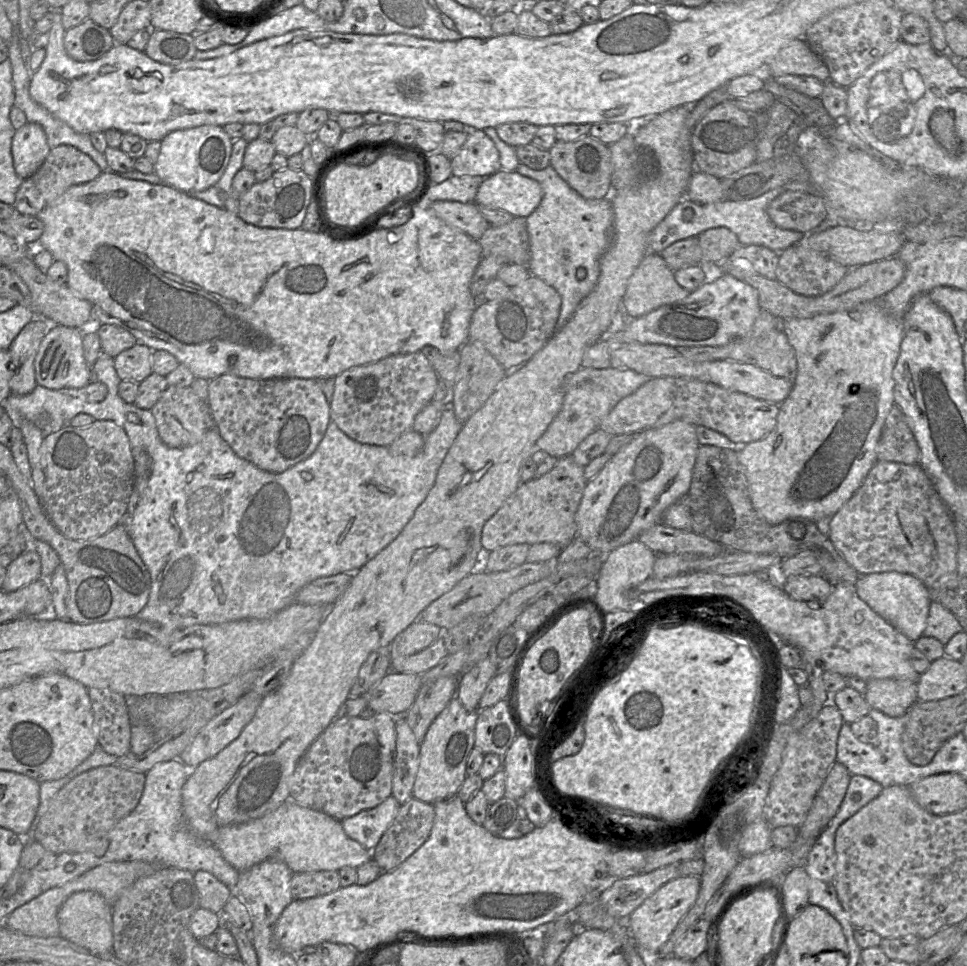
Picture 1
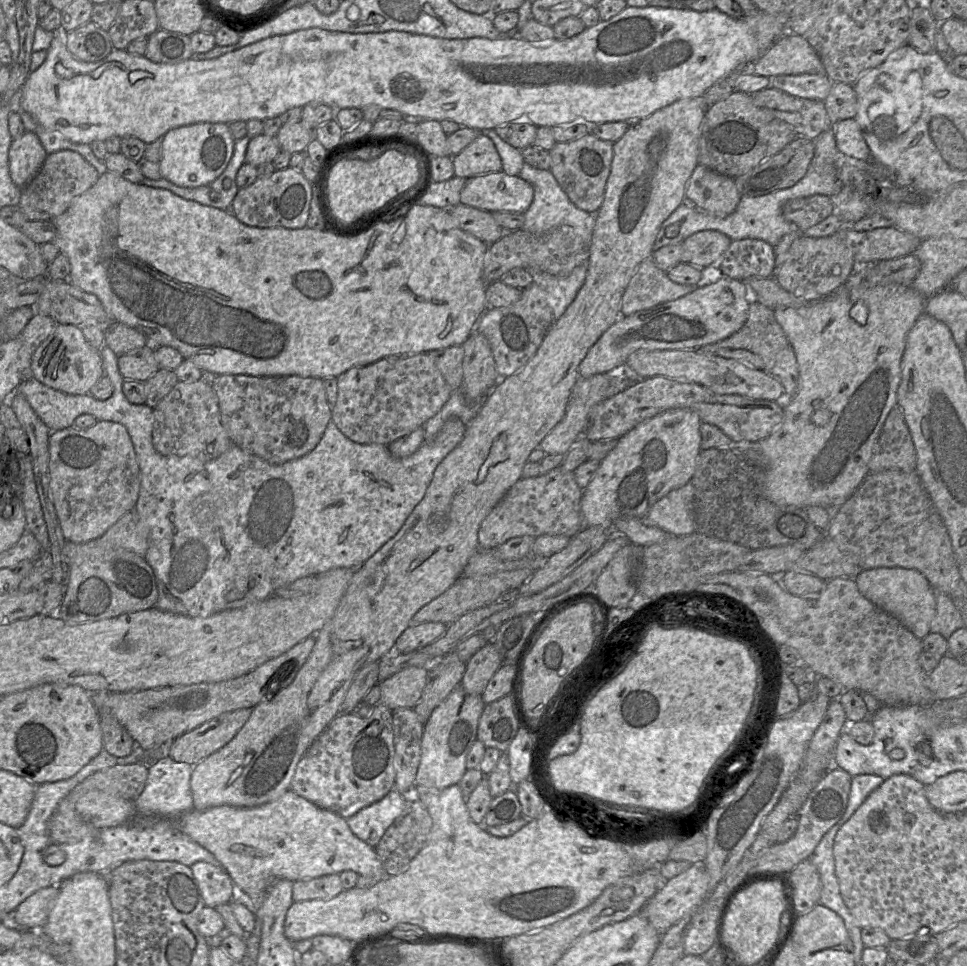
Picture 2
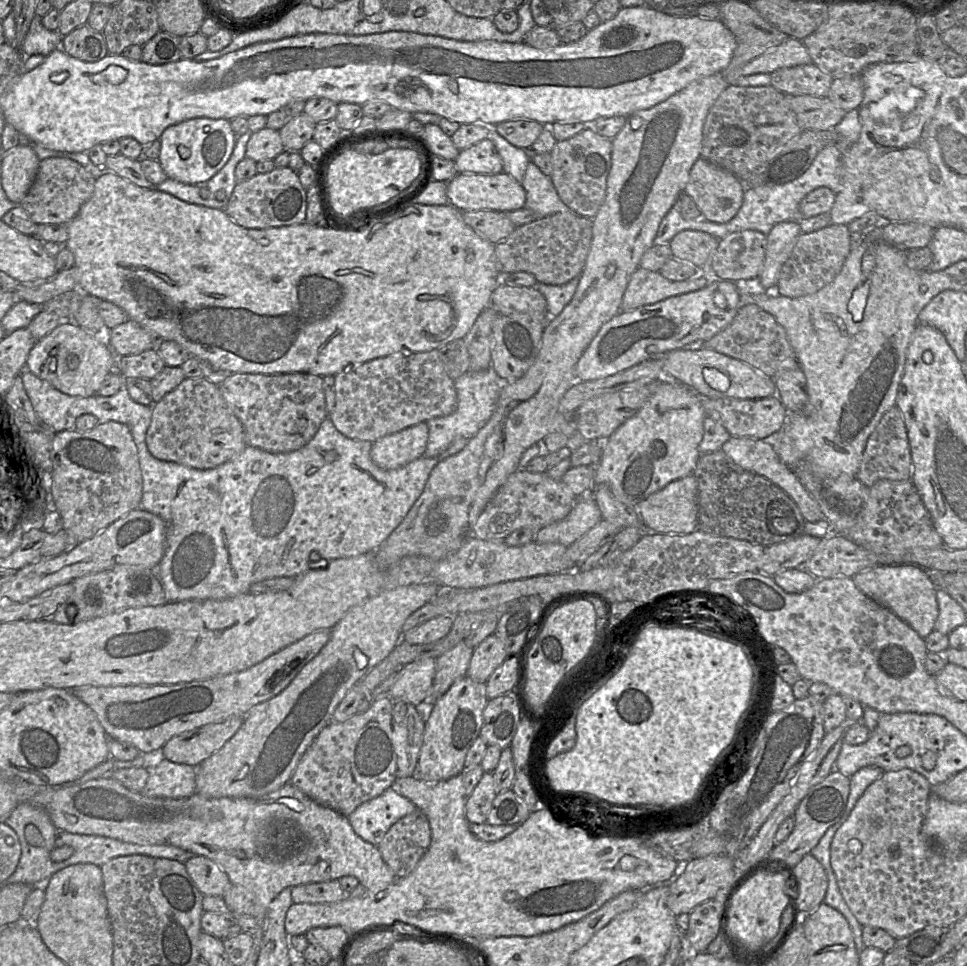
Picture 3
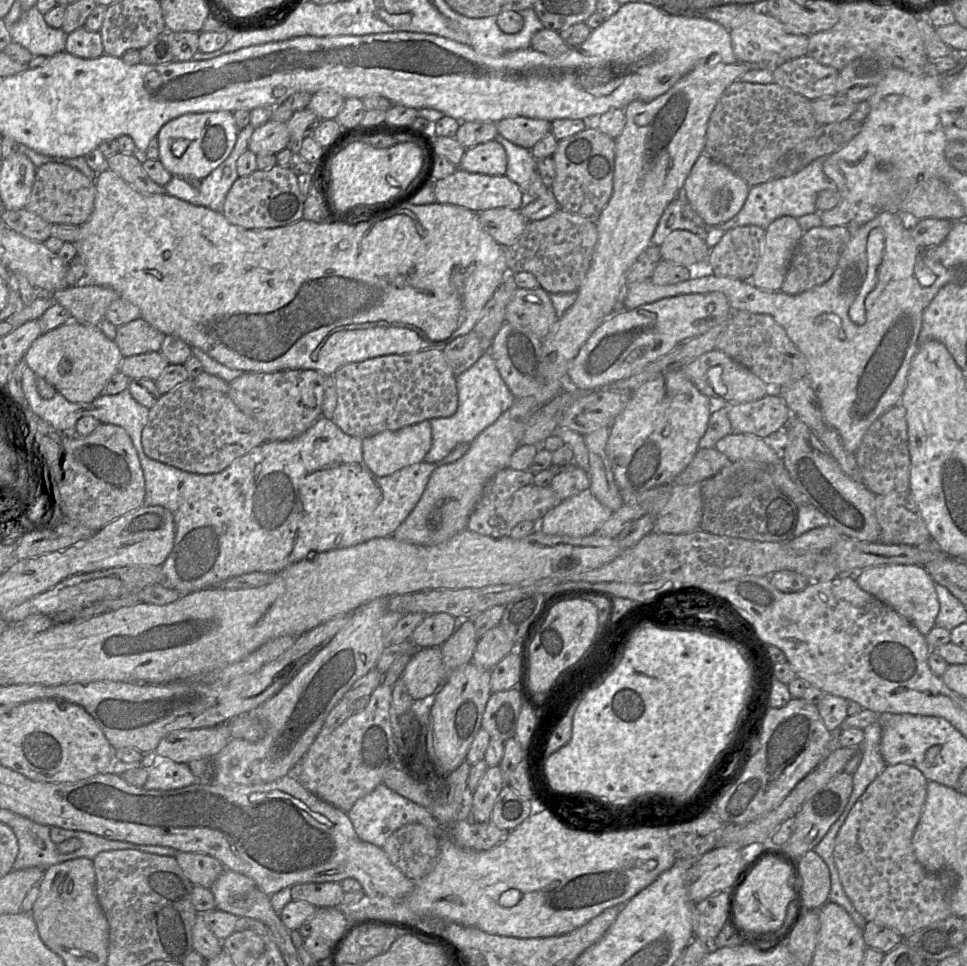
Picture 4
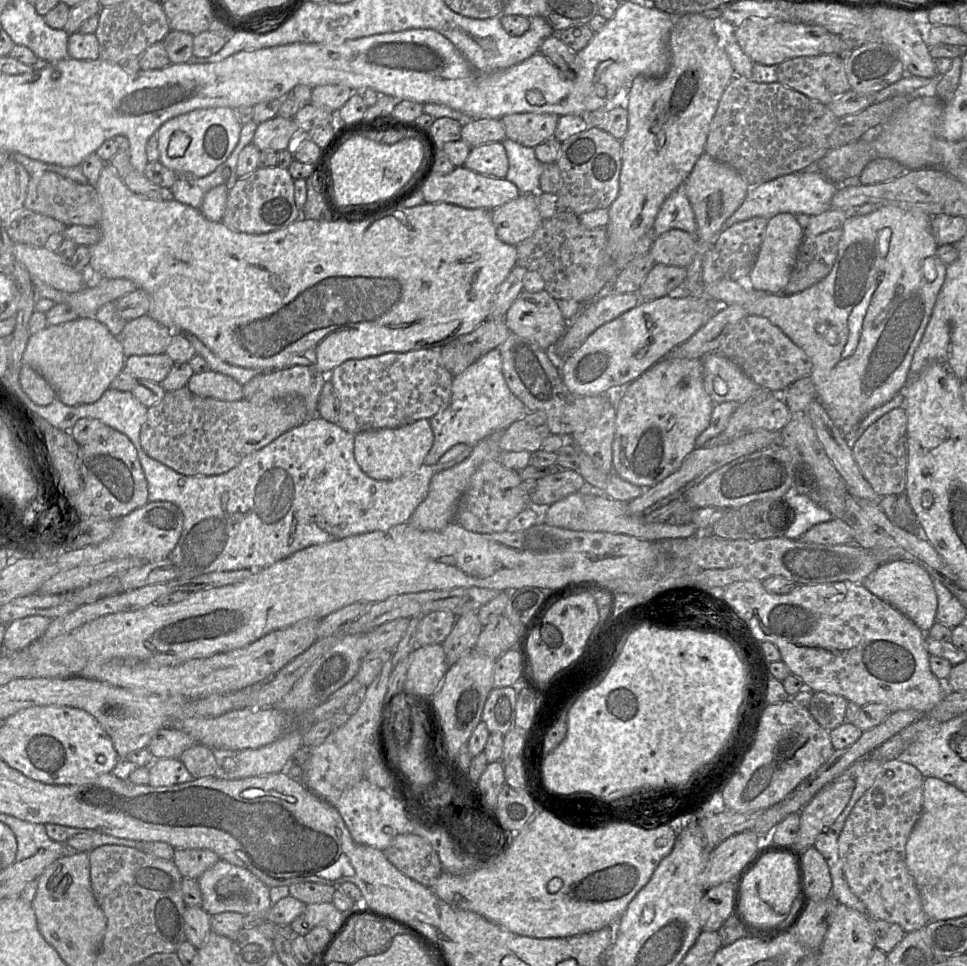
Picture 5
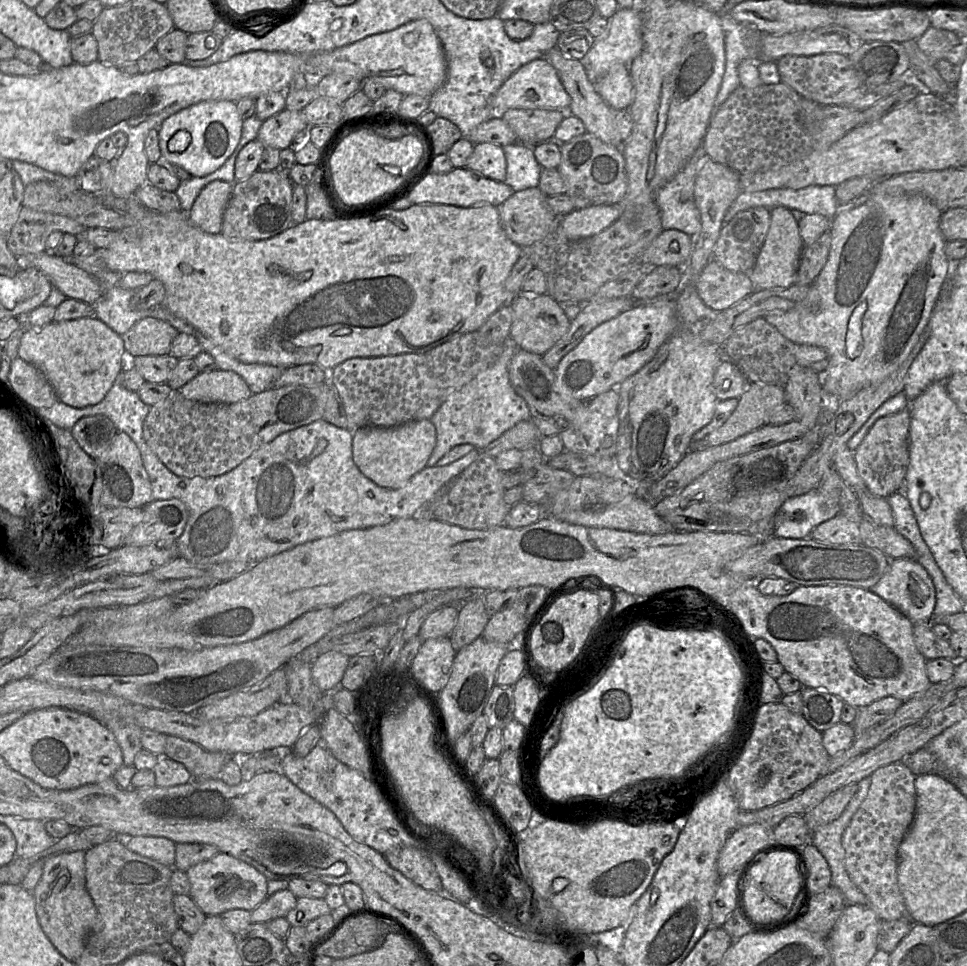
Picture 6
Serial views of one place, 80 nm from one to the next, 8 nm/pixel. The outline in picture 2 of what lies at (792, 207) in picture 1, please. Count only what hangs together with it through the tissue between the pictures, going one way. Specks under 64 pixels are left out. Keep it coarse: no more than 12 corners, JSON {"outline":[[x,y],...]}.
{"outline":[[833,198],[788,200],[784,218],[804,231],[834,213]]}

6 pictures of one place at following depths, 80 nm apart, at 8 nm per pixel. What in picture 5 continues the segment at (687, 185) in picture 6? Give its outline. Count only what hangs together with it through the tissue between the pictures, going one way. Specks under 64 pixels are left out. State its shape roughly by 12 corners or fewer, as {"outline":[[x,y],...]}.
{"outline":[[681,184],[663,202],[655,236],[680,229],[694,236],[695,216]]}

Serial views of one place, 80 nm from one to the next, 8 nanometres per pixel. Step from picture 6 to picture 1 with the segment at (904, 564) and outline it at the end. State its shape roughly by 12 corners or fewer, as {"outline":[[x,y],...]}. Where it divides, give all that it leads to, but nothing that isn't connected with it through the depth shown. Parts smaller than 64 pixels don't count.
{"outline":[[909,574],[860,575],[863,602],[910,641],[931,598]]}

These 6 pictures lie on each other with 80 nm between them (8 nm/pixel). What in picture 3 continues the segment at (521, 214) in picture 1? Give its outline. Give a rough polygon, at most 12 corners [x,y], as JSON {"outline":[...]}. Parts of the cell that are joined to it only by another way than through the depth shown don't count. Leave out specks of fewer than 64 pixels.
{"outline":[[457,173],[448,202],[460,211],[525,207],[521,182],[498,174]]}

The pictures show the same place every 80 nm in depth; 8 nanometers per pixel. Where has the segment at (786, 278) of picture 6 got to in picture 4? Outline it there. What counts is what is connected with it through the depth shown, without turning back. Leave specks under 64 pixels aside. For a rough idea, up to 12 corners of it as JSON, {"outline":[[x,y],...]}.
{"outline":[[795,217],[765,230],[750,282],[779,291],[803,234]]}

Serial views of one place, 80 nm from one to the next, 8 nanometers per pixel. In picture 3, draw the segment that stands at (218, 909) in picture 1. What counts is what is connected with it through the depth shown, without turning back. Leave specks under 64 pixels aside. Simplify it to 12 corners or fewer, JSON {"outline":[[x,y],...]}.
{"outline":[[205,856],[184,865],[203,896],[223,897],[233,885]]}

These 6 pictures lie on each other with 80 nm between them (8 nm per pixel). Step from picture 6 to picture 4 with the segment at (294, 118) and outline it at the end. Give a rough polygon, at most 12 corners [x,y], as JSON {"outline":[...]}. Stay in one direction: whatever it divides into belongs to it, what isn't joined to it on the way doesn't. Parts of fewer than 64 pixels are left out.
{"outline":[[271,119],[255,128],[248,149],[276,155],[290,146],[287,124]]}

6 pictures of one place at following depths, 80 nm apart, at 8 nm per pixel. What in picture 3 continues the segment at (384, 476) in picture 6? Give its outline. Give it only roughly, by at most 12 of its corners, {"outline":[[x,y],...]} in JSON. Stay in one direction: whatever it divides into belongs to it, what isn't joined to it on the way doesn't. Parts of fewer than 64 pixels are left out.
{"outline":[[421,422],[372,442],[383,470],[422,457],[428,425]]}

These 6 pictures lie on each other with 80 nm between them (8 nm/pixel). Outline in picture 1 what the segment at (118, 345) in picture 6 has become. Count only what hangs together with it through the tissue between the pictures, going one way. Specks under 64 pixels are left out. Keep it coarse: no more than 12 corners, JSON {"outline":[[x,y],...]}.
{"outline":[[50,324],[34,360],[37,385],[91,382],[83,331]]}

